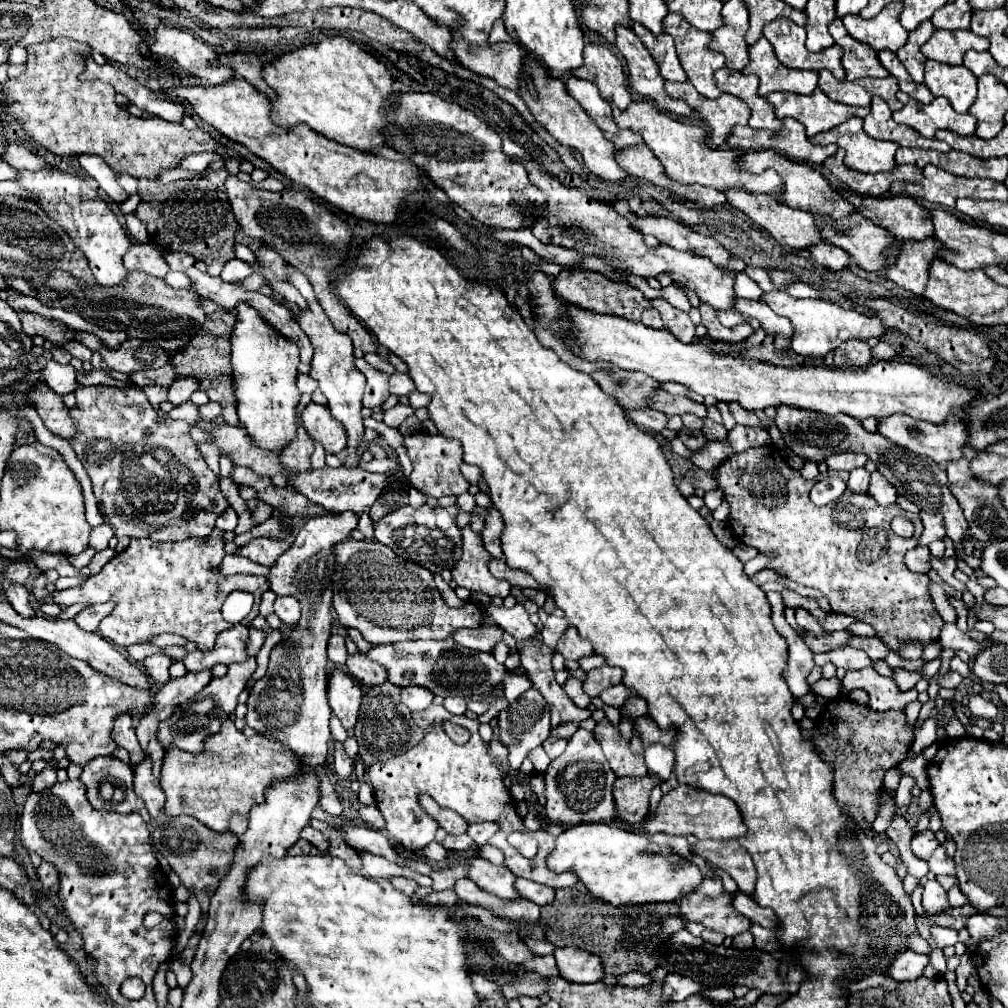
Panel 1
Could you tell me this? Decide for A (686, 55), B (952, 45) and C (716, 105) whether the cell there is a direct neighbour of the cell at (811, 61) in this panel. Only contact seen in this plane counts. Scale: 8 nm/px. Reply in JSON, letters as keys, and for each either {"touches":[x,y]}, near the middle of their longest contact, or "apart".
{"A":"apart","B":"apart","C":"apart"}

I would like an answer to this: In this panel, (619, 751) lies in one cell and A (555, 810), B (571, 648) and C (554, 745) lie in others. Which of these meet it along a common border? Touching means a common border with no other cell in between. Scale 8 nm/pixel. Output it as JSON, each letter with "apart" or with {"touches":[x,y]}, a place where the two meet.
{"A":{"touches":[604,755]},"B":"apart","C":"apart"}

